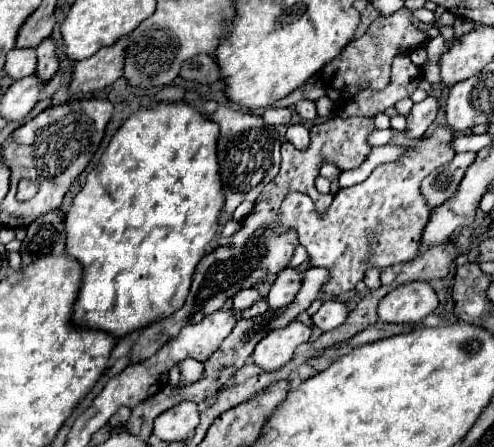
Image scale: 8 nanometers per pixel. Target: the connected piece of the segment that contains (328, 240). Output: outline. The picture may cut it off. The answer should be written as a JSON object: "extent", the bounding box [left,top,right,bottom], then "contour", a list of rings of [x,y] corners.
{"extent":[276,129,454,295],"contour":[[[436,129],[432,137],[410,147],[408,157],[378,165],[364,183],[340,189],[324,217],[318,217],[308,195],[290,193],[284,199],[280,219],[276,223],[278,231],[294,227],[300,237],[300,245],[304,245],[310,255],[310,263],[332,271],[330,283],[324,285],[326,293],[340,295],[354,289],[368,267],[384,269],[394,263],[412,261],[418,255],[420,233],[430,215],[430,207],[424,195],[420,195],[420,183],[426,175],[430,175],[430,171],[454,157],[454,151],[448,147],[450,141],[452,133],[448,129]]]}

